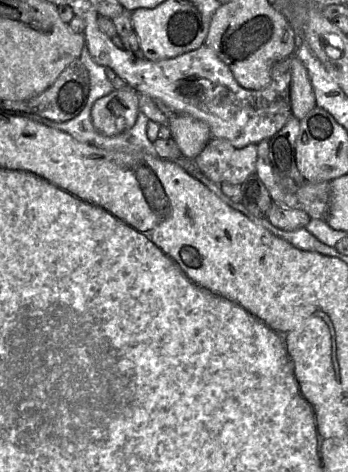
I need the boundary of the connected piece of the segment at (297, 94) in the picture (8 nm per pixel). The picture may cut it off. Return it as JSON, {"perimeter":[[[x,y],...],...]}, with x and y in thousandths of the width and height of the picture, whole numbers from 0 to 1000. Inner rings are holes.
{"perimeter":[[[851,117],[836,119],[836,144],[836,235],[842,246],[865,254],[908,227],[908,210],[885,150]]]}

